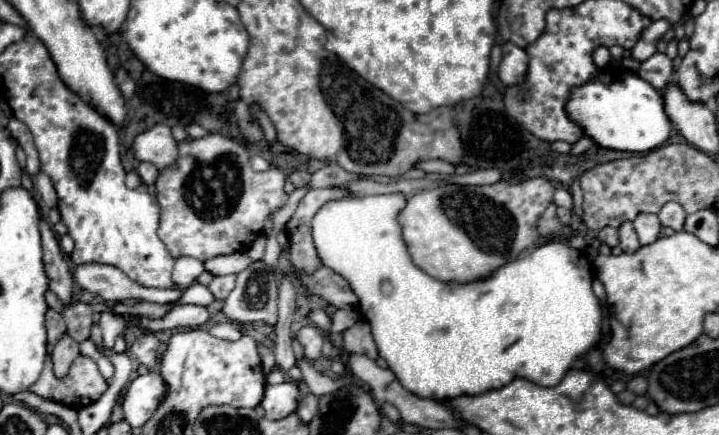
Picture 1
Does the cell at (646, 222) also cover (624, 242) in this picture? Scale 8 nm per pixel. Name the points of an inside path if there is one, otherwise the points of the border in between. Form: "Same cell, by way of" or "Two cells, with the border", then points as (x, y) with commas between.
Two cells, with the border (633, 222), (635, 231), (639, 236), (639, 241), (641, 242), (642, 246)

